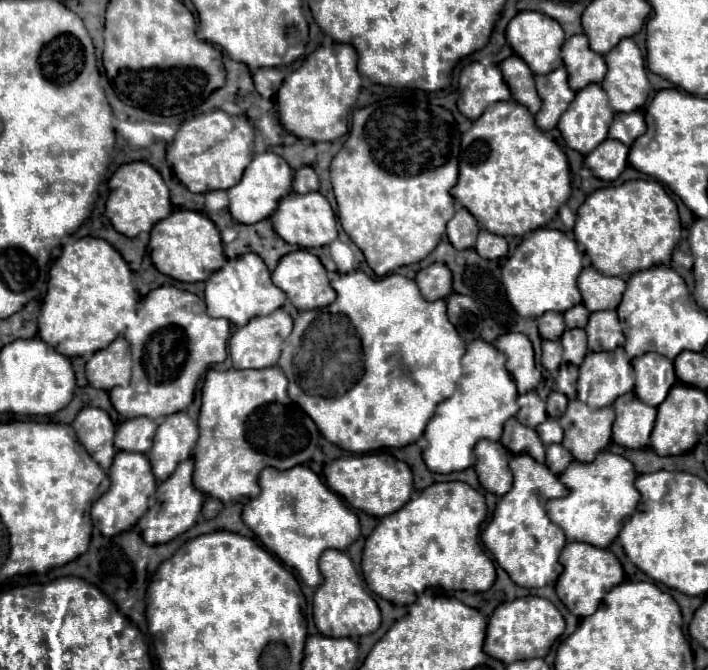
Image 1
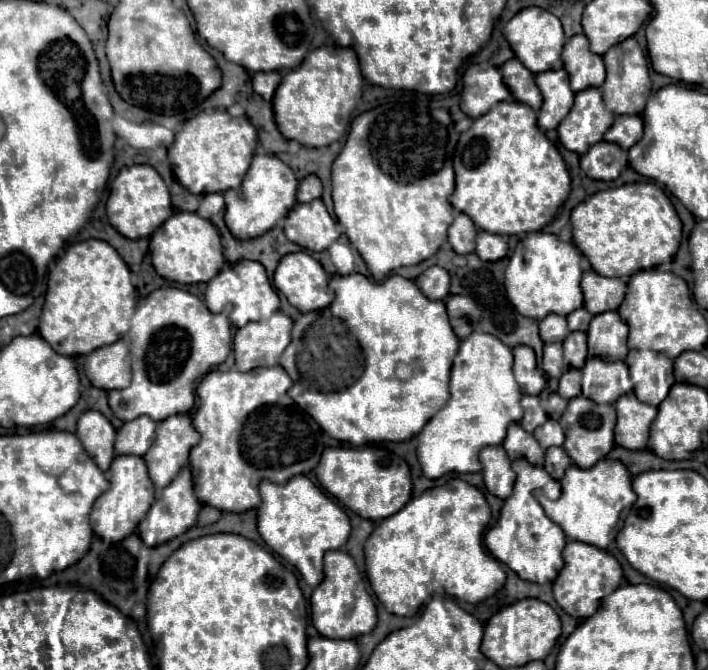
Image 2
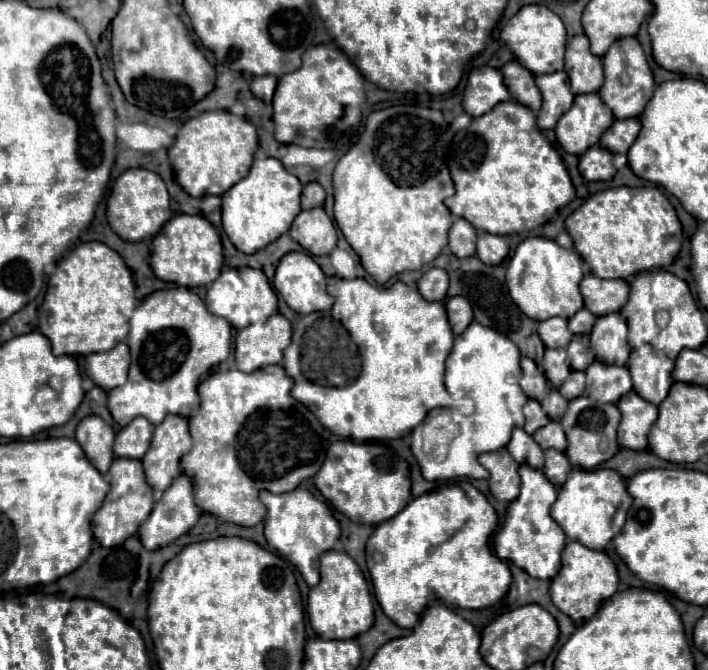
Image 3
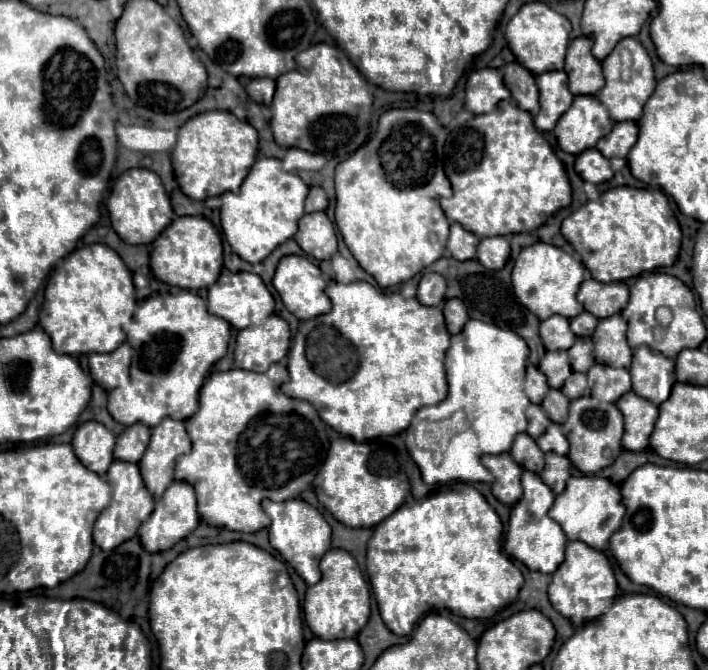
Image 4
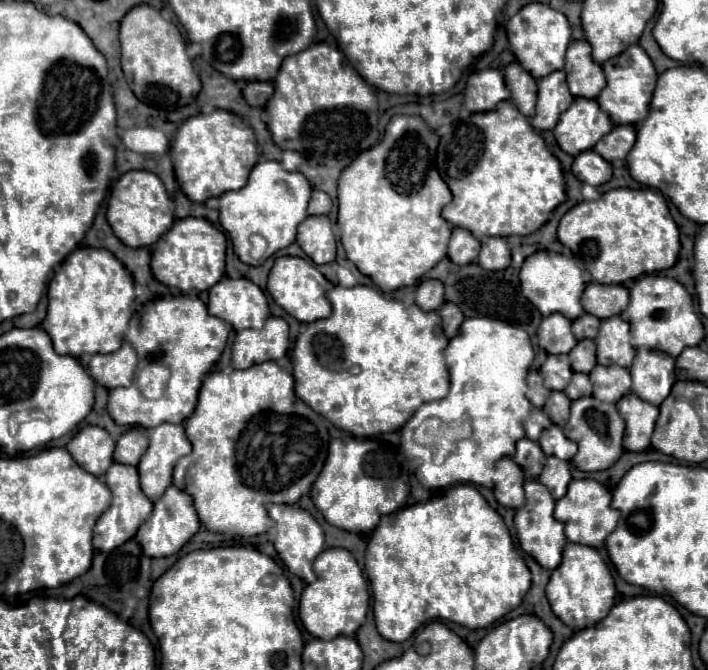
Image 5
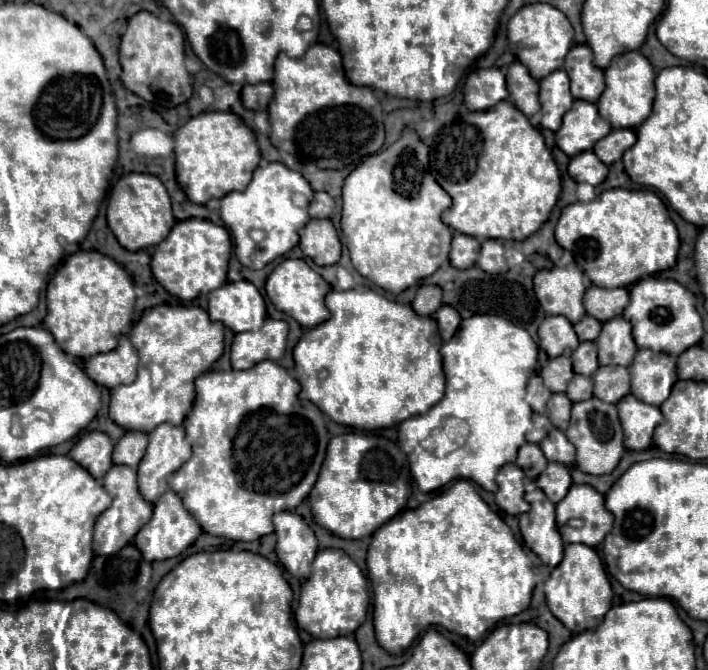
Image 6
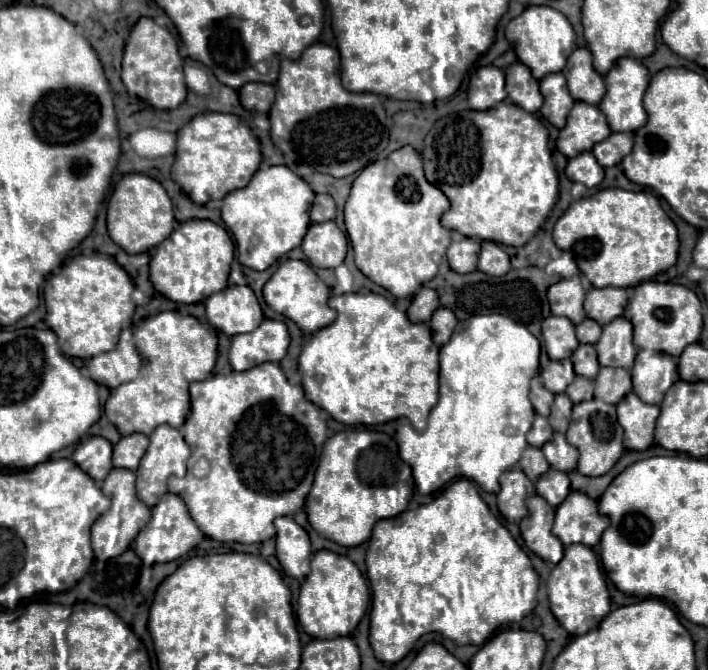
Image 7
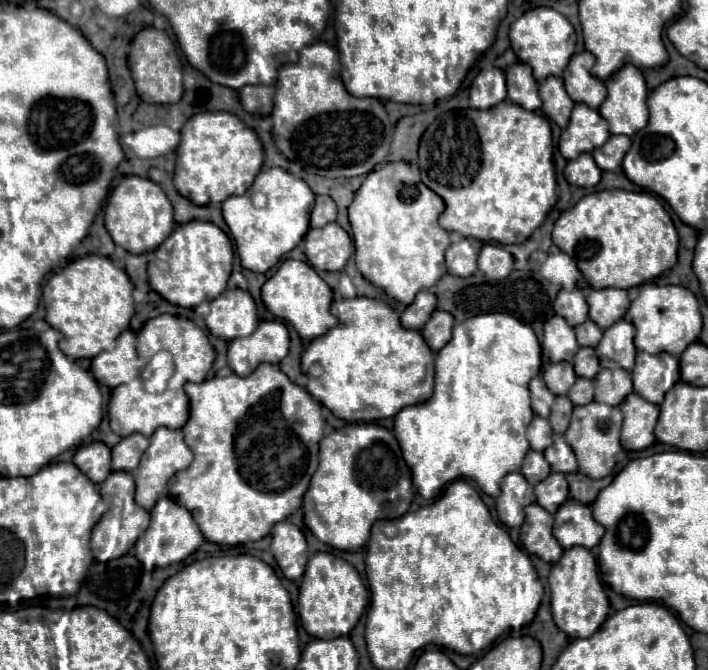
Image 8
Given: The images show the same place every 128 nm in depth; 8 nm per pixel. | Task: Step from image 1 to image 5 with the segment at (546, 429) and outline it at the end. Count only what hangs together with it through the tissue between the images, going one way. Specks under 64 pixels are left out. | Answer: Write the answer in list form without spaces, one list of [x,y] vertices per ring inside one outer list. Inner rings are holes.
[[[552,424],[548,430],[544,430],[544,434],[538,440],[540,448],[544,450],[546,456],[556,456],[562,460],[570,460],[572,454],[576,454],[576,444],[572,440],[568,440],[562,432],[560,426]]]

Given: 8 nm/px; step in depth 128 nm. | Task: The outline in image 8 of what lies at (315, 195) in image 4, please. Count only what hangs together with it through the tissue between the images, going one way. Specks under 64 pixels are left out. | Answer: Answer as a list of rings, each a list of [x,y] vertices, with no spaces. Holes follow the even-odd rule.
[[[316,196],[316,206],[310,216],[310,226],[326,226],[328,222],[336,220],[336,204],[330,196]]]

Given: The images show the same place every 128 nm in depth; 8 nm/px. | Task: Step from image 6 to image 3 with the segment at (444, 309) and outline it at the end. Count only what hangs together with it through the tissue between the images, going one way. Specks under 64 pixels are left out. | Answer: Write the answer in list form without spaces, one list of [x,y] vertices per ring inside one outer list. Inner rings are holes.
[[[464,296],[448,298],[446,300],[446,312],[448,312],[448,320],[450,320],[454,334],[462,334],[474,320],[472,306]]]

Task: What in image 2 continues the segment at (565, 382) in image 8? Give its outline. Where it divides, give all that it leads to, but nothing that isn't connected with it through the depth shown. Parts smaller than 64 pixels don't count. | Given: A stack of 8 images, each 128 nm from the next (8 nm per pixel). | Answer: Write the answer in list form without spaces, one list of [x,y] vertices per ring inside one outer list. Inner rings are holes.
[[[546,344],[544,346],[544,360],[542,368],[546,370],[548,376],[560,378],[564,366],[562,366],[562,344]]]

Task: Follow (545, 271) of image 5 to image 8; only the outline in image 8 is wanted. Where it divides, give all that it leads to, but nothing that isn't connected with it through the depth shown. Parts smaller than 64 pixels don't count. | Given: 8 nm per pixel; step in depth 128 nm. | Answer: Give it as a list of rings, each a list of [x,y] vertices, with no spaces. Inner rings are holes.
[[[580,288],[560,290],[554,300],[554,312],[568,320],[570,326],[578,326],[588,318],[588,306]]]

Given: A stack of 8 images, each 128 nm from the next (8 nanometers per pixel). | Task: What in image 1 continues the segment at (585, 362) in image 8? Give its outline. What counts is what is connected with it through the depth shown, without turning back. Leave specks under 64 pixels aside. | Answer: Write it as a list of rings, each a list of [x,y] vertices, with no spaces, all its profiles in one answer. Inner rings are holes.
[[[580,328],[566,330],[560,338],[564,346],[564,362],[570,362],[574,366],[580,366],[580,362],[586,356],[586,334]]]

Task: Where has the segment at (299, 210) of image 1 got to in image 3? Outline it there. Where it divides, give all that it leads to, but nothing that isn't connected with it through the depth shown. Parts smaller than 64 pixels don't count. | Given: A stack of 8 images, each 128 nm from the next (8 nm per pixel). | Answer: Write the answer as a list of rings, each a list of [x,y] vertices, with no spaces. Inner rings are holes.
[[[322,206],[312,210],[302,210],[292,222],[290,236],[314,256],[330,254],[336,248],[338,240],[334,222],[328,218]]]

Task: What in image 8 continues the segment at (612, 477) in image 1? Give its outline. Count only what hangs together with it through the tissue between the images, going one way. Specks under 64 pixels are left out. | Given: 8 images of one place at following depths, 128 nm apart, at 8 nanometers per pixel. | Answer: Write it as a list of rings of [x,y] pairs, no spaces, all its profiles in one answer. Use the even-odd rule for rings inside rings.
[[[568,500],[554,514],[553,534],[562,548],[594,548],[604,536],[604,526],[592,518],[592,510],[578,500]]]

